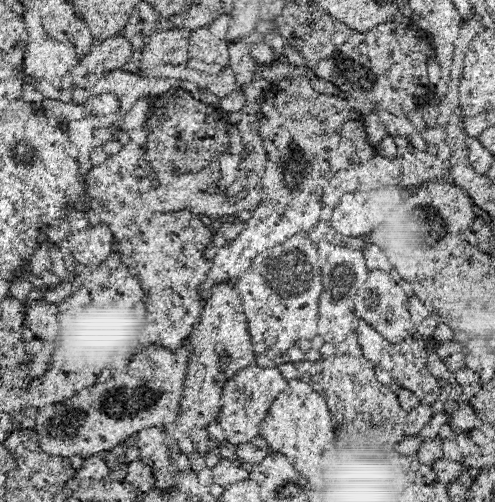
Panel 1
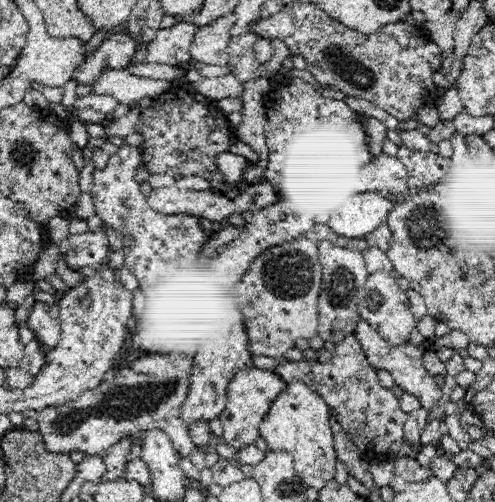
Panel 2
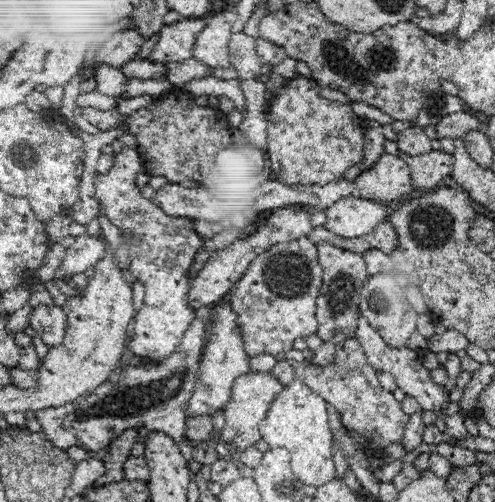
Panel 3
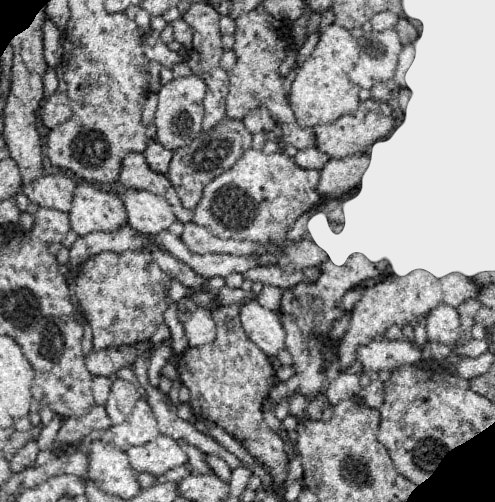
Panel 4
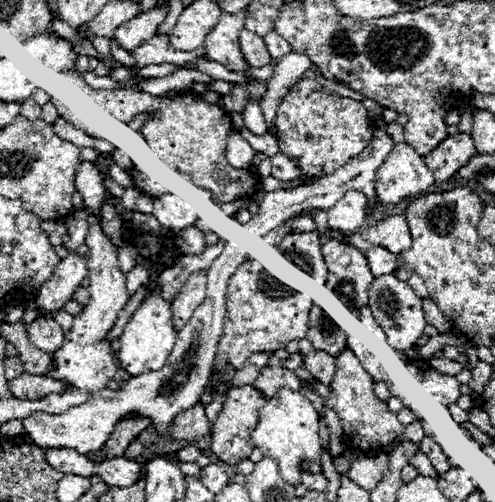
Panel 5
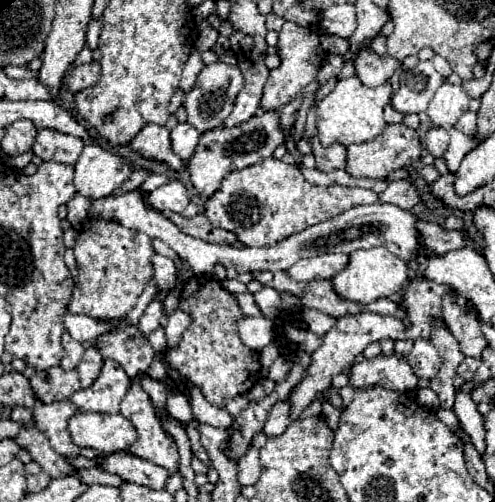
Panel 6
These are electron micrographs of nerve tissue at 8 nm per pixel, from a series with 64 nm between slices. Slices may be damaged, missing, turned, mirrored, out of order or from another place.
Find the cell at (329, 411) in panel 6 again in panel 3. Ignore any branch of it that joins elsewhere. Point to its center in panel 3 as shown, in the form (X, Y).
(57, 229)

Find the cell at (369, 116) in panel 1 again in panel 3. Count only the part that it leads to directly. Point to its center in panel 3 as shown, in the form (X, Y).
(374, 140)

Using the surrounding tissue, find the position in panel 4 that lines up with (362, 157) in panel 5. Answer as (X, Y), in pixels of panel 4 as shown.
(109, 246)

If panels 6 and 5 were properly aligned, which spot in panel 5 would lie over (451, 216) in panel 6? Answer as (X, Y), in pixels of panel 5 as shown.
(142, 444)

